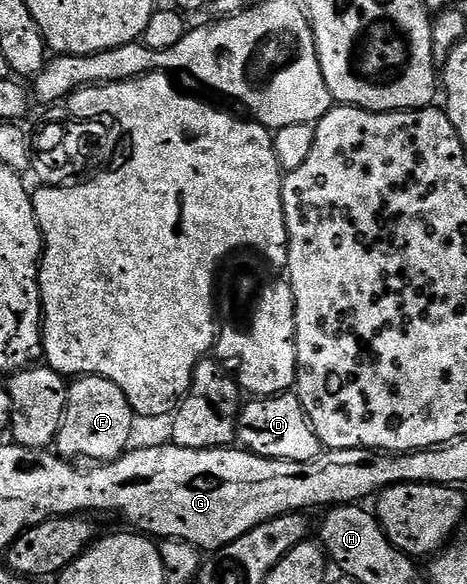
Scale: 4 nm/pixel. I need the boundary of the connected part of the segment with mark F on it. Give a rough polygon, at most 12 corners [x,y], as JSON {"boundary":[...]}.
{"boundary":[[76,377],[58,453],[91,464],[120,458],[137,423],[125,392]]}

